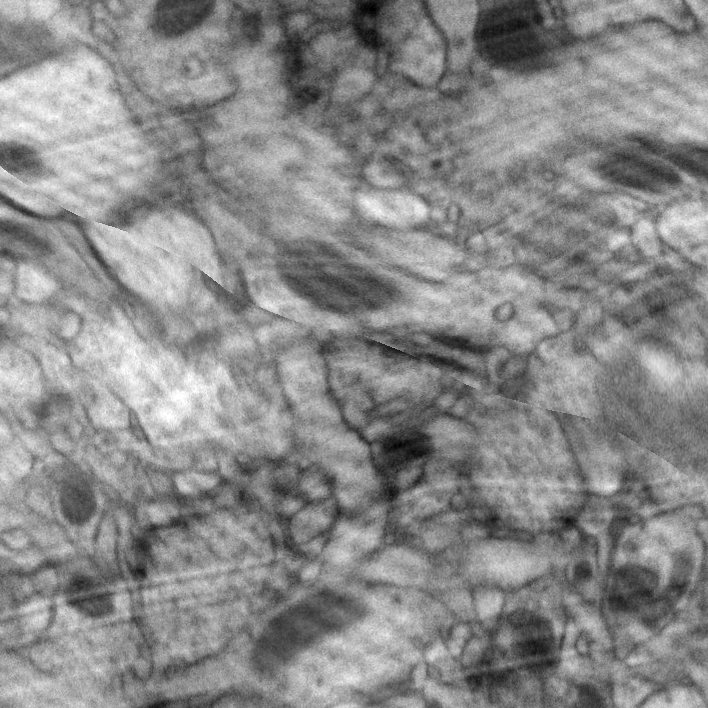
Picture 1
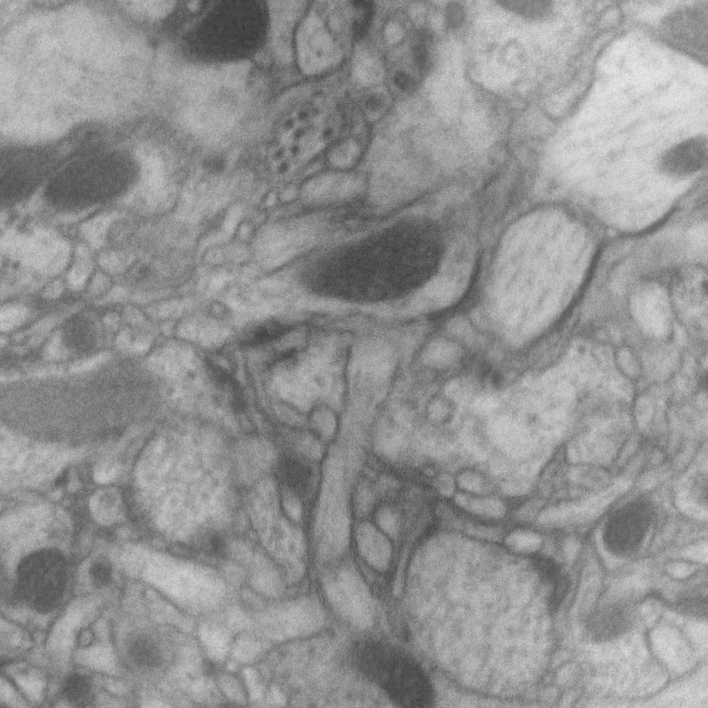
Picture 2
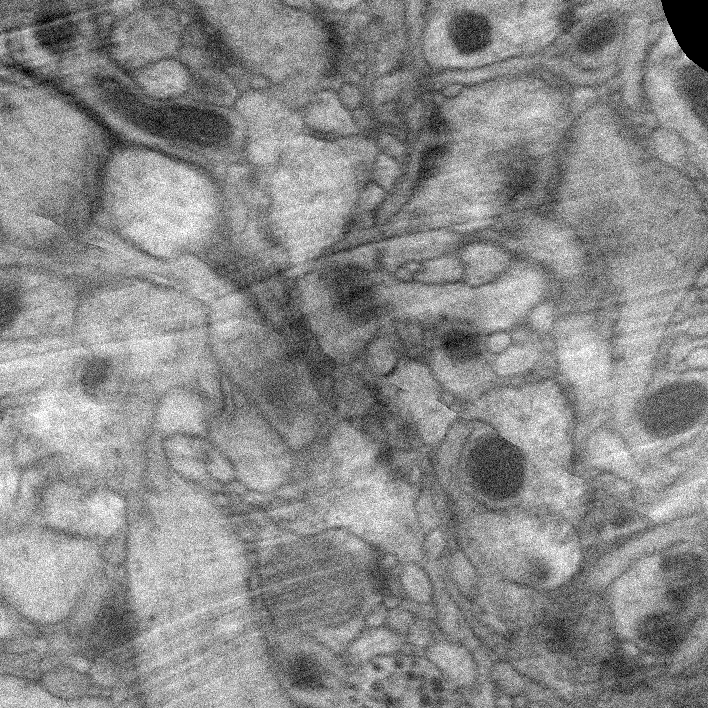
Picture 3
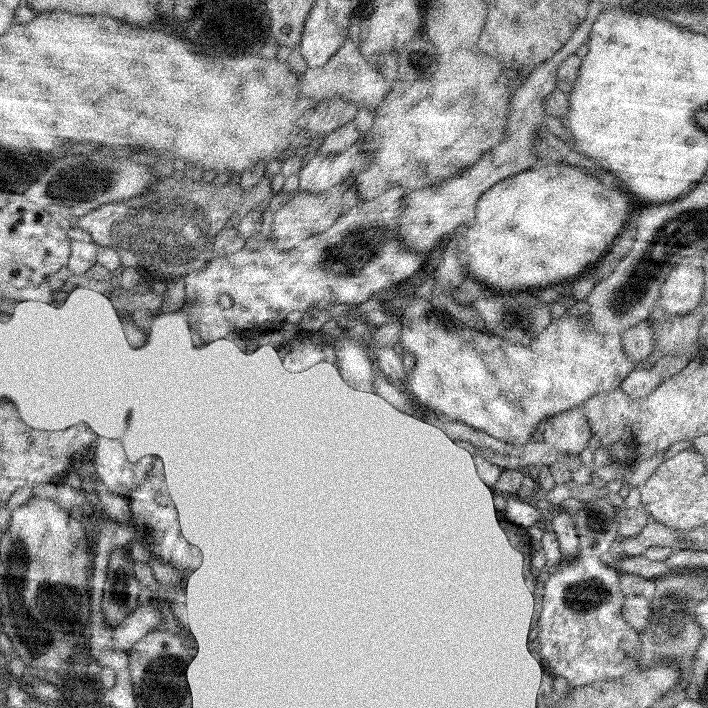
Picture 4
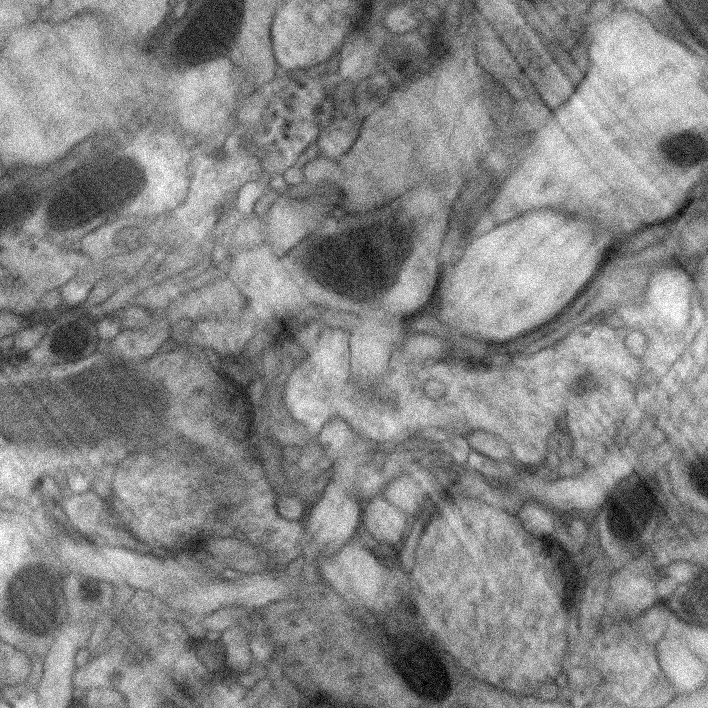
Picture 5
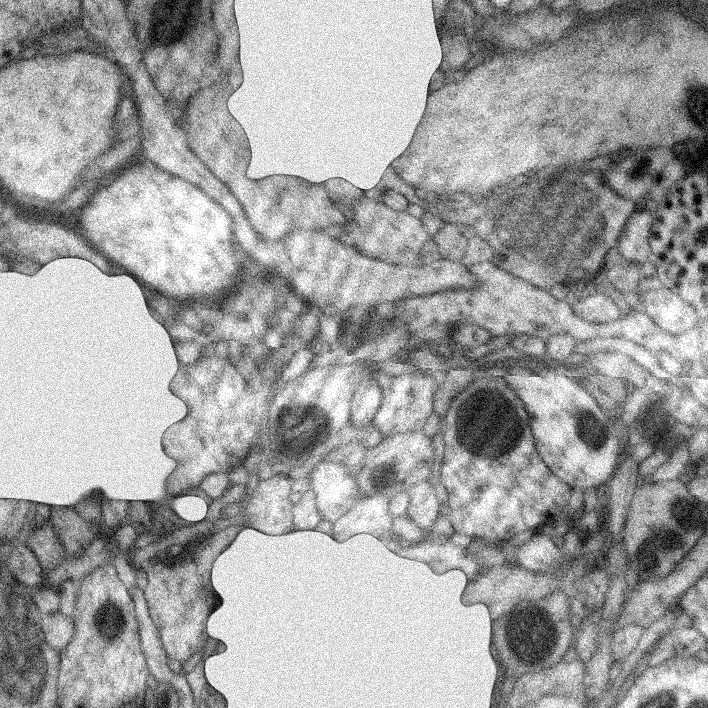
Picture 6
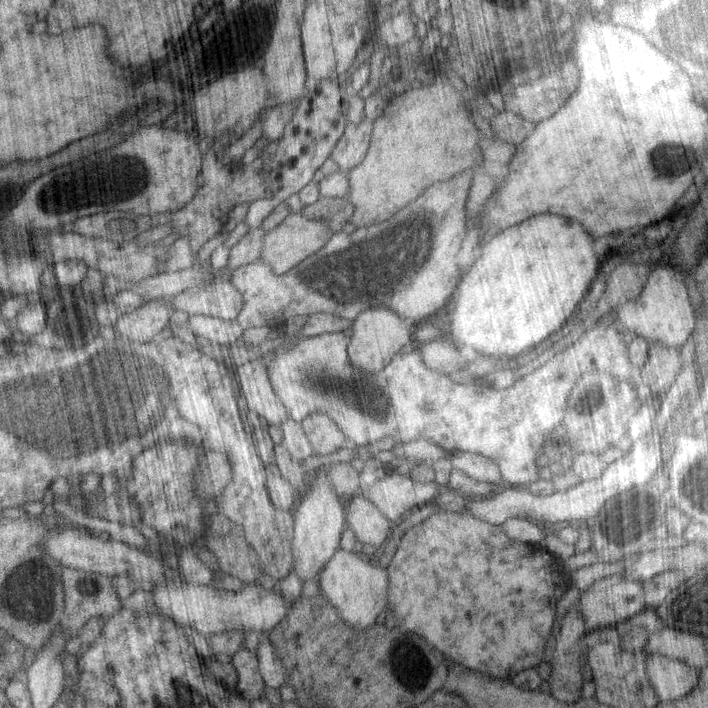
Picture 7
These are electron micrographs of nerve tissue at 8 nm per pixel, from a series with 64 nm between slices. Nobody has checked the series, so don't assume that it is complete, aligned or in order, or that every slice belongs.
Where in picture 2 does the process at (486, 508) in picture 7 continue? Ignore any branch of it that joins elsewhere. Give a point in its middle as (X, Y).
(586, 511)

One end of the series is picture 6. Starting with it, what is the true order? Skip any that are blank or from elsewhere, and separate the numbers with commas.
6, 3, 4, 1, 2, 5, 7

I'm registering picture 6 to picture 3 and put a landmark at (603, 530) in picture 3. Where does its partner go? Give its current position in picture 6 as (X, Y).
(589, 515)

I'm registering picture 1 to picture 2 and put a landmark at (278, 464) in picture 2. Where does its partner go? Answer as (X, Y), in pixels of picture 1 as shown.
(425, 439)

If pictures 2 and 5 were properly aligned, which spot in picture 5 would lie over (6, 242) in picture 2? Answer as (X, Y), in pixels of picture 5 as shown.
(8, 257)

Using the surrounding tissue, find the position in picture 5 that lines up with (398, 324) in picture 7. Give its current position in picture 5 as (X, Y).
(389, 317)

